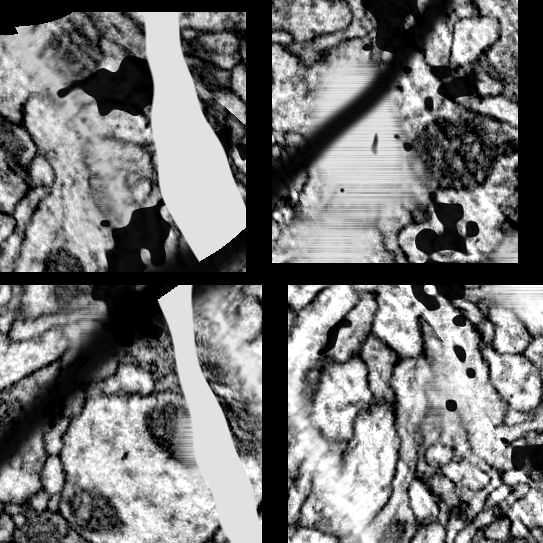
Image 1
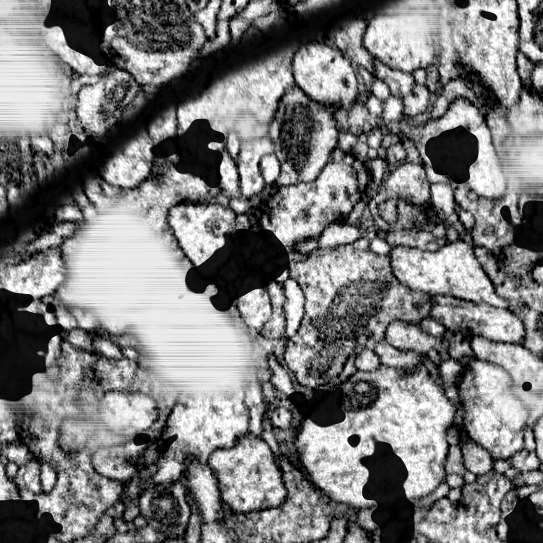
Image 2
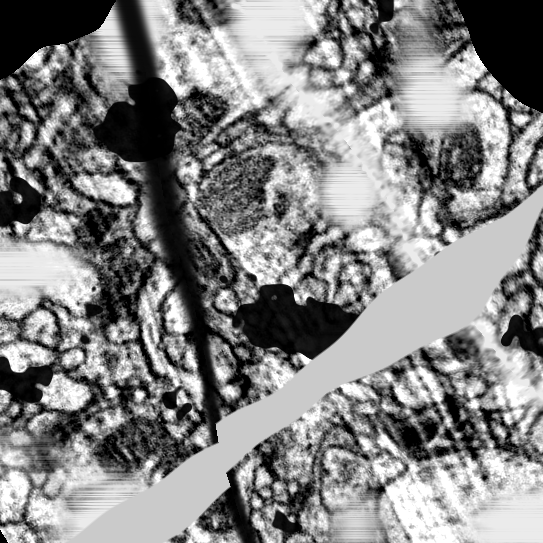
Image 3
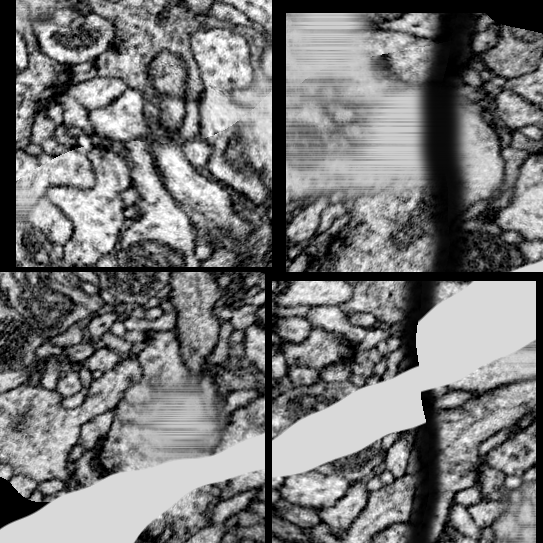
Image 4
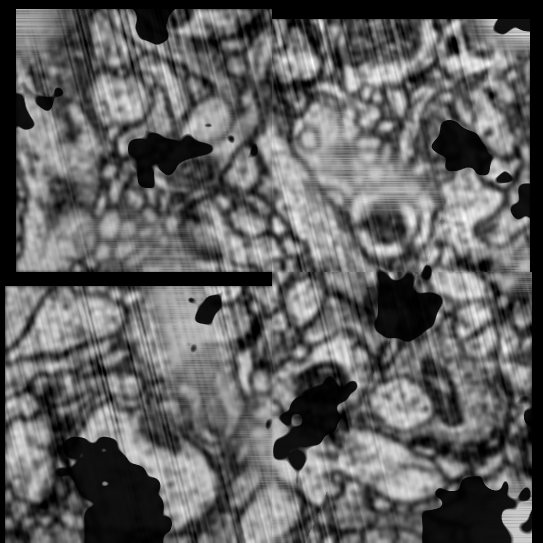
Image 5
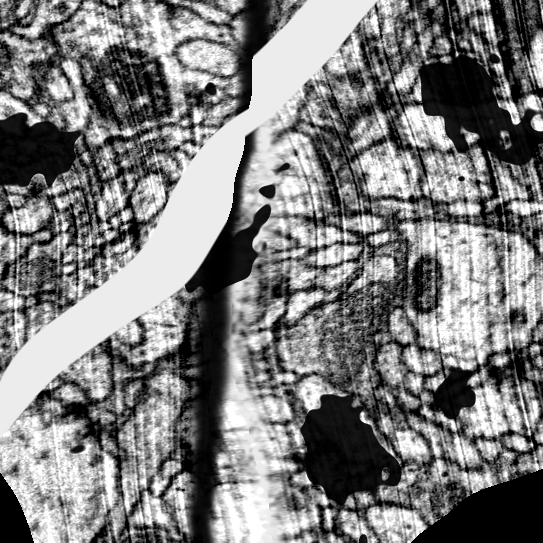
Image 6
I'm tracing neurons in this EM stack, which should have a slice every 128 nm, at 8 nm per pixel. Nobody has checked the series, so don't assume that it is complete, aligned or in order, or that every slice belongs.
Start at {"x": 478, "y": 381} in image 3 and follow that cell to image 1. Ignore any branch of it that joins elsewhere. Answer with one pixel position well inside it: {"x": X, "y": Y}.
{"x": 139, "y": 193}

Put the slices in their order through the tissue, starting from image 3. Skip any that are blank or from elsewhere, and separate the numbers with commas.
3, 1, 6, 2, 5, 4

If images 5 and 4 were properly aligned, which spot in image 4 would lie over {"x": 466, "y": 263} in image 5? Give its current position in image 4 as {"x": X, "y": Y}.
{"x": 115, "y": 161}

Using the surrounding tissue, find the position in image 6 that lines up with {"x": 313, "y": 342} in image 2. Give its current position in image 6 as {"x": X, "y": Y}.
{"x": 370, "y": 285}

